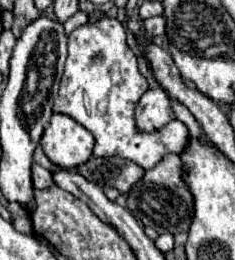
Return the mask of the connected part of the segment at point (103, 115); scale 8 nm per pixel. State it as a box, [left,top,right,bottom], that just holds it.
[53,17,189,169]

